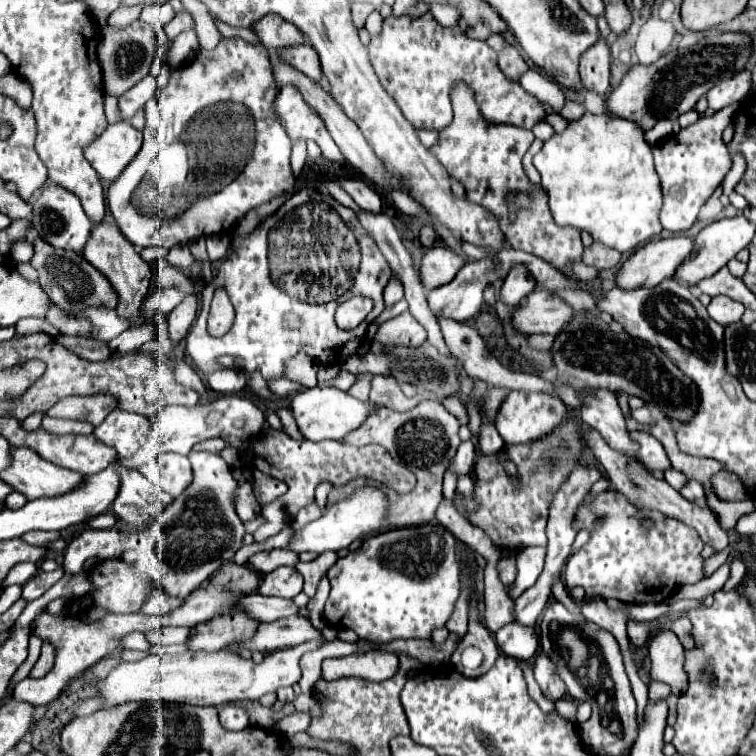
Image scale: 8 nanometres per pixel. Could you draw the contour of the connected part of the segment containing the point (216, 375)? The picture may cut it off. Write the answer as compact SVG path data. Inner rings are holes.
M220 369L208 375L208 385L216 393L238 393L246 387L246 377L238 369Z

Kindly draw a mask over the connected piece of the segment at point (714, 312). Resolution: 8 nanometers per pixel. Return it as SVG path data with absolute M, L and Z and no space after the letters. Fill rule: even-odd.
M718 295L718 297L712 297L710 305L708 305L708 313L712 315L712 319L720 325L732 325L732 323L738 323L742 313L744 313L744 305L740 305L738 301L732 301L730 297L724 297L724 295Z

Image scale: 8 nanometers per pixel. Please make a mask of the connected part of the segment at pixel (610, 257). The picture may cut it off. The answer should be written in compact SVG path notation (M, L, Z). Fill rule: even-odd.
M592 243L588 249L584 249L582 253L582 261L586 265L592 265L596 269L604 269L604 267L614 267L620 263L620 251L610 249L602 243Z

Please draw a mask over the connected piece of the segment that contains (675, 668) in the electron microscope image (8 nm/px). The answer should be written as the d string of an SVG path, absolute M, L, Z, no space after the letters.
M674 631L658 633L648 645L651 660L652 681L664 681L672 687L672 693L682 695L688 689L688 677L684 671L684 647Z

